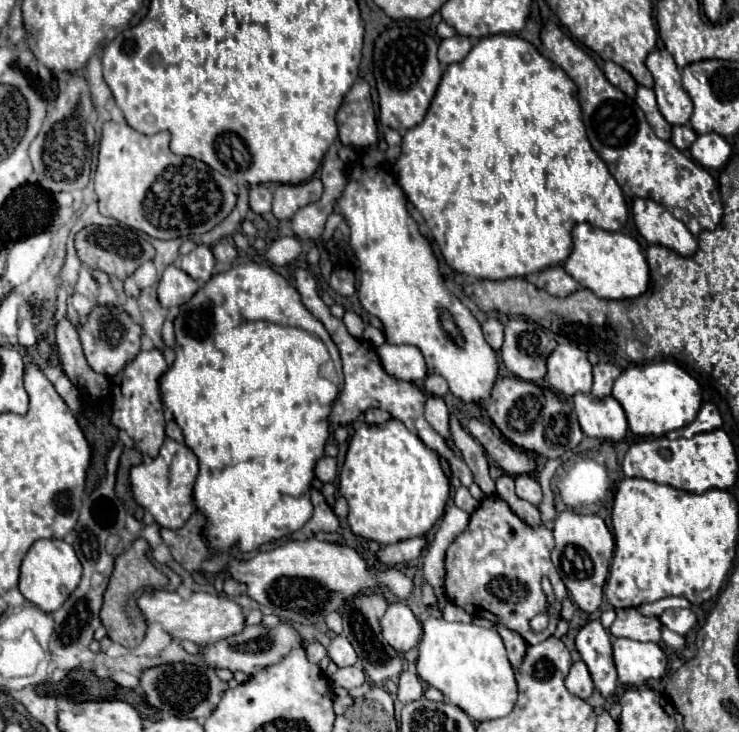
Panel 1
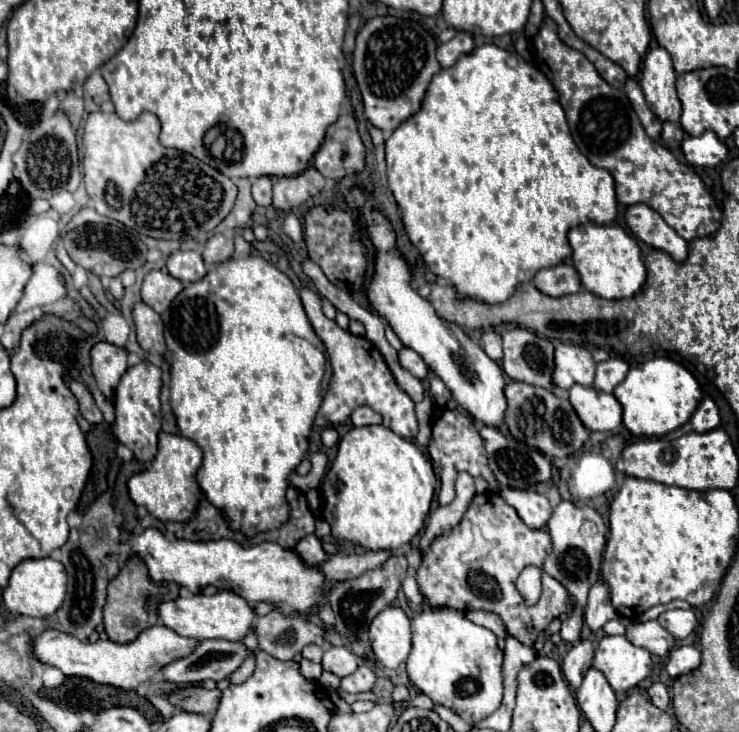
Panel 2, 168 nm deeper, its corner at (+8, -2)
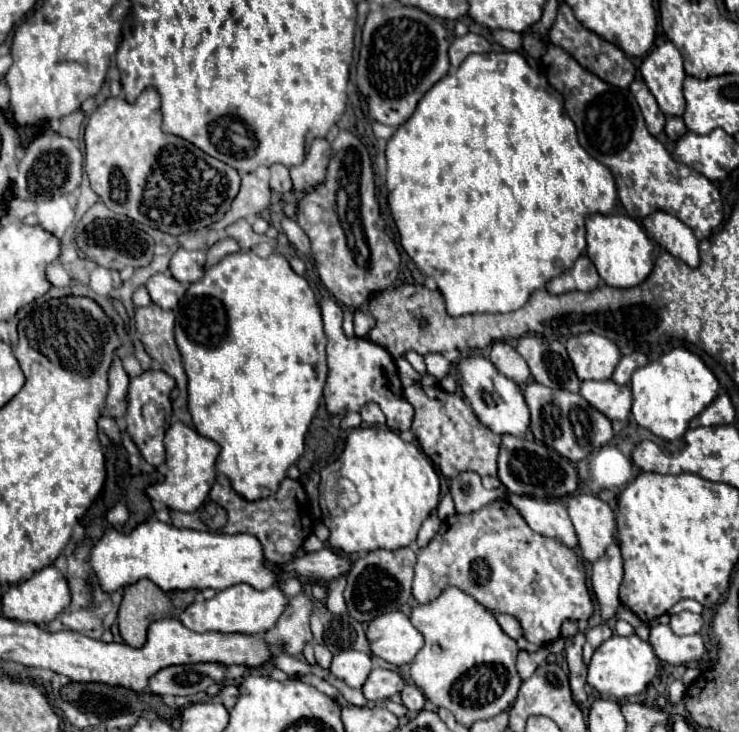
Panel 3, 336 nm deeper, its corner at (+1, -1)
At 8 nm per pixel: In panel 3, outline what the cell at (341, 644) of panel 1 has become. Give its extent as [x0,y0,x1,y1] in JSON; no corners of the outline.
[331,649,373,689]

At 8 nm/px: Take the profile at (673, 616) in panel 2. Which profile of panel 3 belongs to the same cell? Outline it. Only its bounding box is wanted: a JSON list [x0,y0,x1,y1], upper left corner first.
[669,611,703,635]

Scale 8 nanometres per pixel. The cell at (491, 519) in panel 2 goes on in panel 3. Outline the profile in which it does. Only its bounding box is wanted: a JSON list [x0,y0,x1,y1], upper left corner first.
[413,499,593,645]

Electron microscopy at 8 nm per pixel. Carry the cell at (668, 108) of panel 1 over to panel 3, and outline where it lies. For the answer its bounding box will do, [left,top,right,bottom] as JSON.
[641,41,685,117]

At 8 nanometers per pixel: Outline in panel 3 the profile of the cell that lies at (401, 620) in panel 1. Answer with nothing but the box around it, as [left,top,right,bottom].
[367,611,423,667]

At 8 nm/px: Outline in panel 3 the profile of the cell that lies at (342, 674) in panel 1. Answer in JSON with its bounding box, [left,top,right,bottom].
[361,667,405,701]

